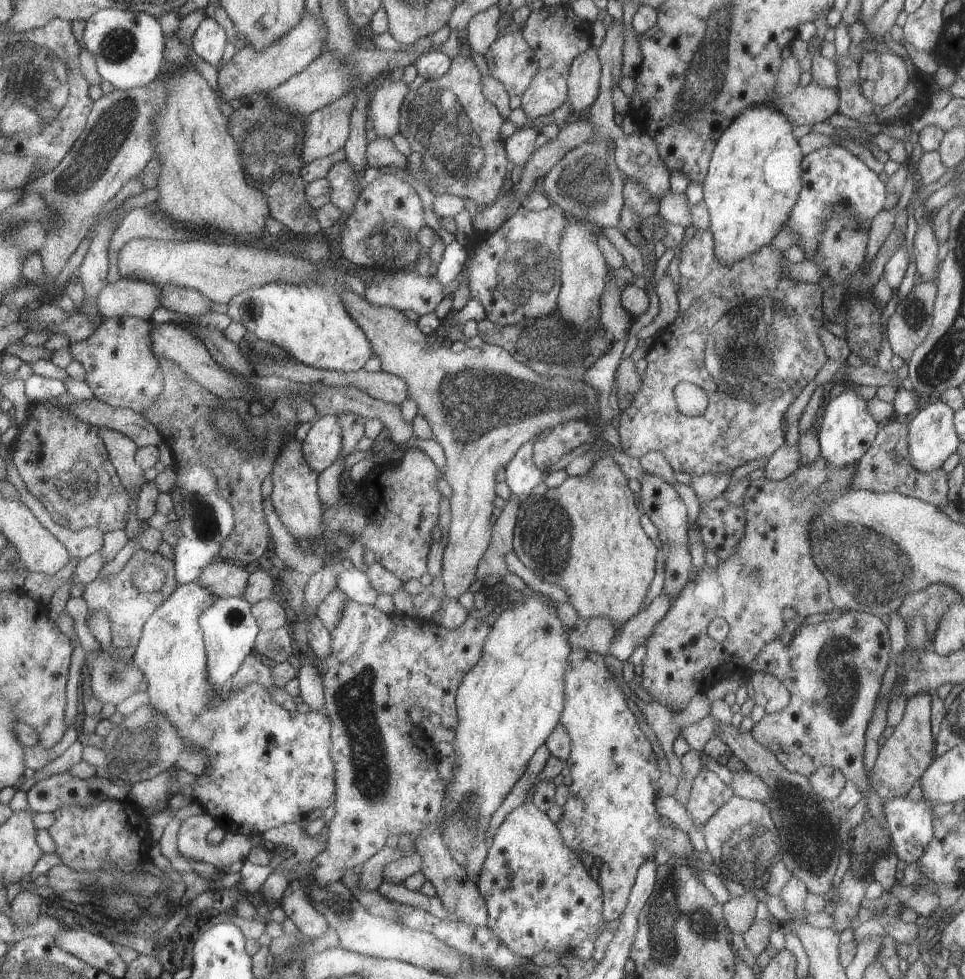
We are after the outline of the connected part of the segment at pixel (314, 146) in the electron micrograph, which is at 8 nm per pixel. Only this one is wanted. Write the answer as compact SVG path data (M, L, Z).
M347 94L307 117L302 155L306 165L320 158L326 158L348 144L355 106L355 97Z

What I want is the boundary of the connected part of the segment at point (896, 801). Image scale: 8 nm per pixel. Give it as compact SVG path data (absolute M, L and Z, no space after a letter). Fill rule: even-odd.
M896 797L892 800L882 801L882 803L888 820L886 842L890 842L890 848L886 850L886 855L896 853L899 860L904 860L907 865L917 862L924 856L925 850L933 838L934 804L926 798L918 801L908 797Z

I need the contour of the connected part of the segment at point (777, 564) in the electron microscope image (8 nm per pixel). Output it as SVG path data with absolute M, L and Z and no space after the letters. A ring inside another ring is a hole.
M820 456L814 465L801 466L779 481L764 476L759 479L752 477L742 506L745 511L745 536L733 550L733 556L719 561L715 568L706 564L698 568L695 578L690 579L689 584L682 589L647 640L648 653L641 662L641 685L654 701L684 711L692 698L719 681L730 678L736 672L749 674L750 662L765 644L776 640L789 643L794 633L805 624L807 616L832 612L836 603L830 594L830 581L813 559L811 526L814 517L827 503L850 490L855 470L853 466L835 469ZM716 616L726 619L729 624L729 634L723 642L714 642L708 636L708 624Z

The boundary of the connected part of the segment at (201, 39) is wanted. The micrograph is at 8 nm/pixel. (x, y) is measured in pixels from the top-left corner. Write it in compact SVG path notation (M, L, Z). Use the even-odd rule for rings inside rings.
M206 16L192 35L192 48L210 65L218 67L229 41L224 28L213 17Z

